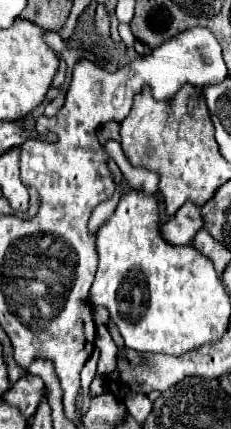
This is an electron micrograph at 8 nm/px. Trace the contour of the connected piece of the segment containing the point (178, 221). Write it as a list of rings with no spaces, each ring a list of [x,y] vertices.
[[[187,202],[177,210],[173,218],[161,224],[161,236],[173,246],[181,246],[181,244],[189,244],[189,240],[193,240],[193,236],[201,226],[203,226],[201,208]]]

